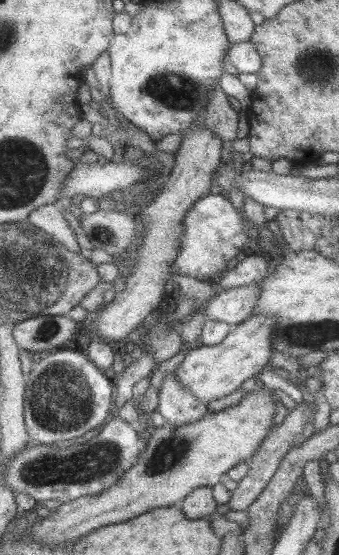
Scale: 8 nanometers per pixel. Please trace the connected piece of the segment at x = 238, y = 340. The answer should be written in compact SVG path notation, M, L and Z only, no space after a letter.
M271 314L249 316L241 324L231 327L229 334L215 346L201 345L191 349L184 360L174 370L181 386L203 403L223 398L241 388L248 378L255 377L269 363L273 354L273 327L275 318Z

